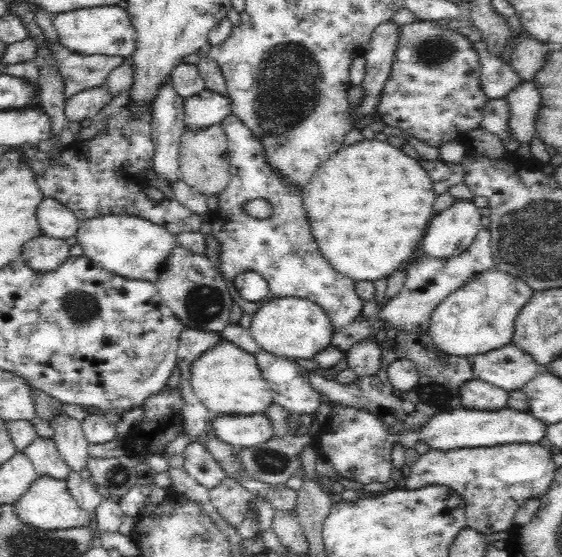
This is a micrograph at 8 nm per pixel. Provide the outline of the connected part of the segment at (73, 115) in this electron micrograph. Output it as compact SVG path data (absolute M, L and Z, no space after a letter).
M103 87L90 88L83 92L68 96L64 104L64 115L67 122L82 122L92 119L103 106L110 102L110 95Z

